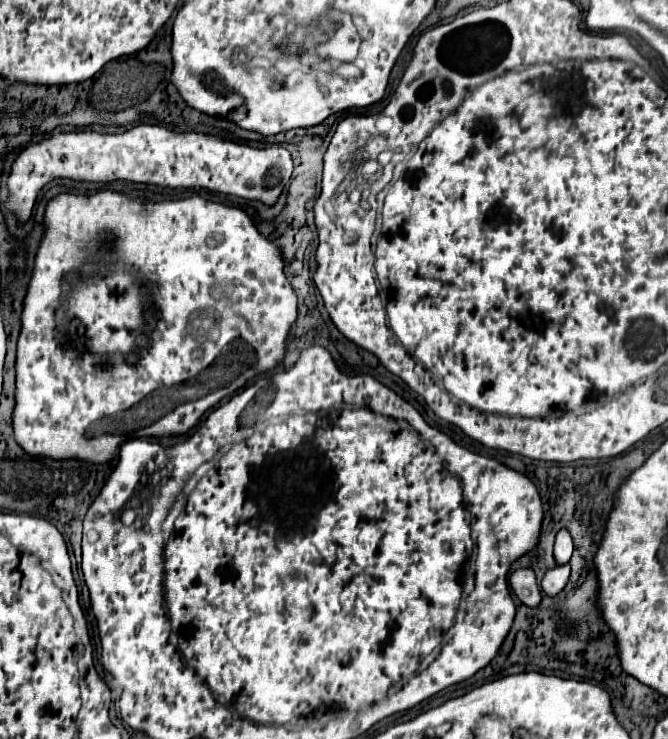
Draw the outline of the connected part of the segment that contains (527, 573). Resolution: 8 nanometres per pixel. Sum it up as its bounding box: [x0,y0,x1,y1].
[510,568,540,606]

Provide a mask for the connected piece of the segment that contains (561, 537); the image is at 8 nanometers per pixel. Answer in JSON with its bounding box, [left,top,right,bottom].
[554,530,572,564]

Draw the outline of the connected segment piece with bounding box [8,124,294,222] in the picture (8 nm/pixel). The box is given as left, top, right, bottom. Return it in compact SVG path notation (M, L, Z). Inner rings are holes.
M137 124L124 134L62 132L20 152L8 178L10 210L18 214L22 222L26 222L32 214L40 188L52 178L74 178L88 182L130 180L170 188L208 188L214 192L272 204L289 184L292 166L292 156L282 146L258 150L218 136L194 132L176 134L164 126Z

